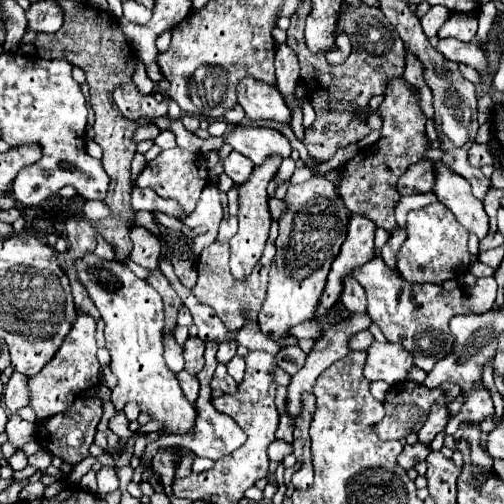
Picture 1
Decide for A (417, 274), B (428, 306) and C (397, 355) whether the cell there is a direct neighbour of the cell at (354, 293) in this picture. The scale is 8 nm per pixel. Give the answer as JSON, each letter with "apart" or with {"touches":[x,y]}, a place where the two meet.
{"A":"apart","B":{"touches":[362,289]},"C":"apart"}

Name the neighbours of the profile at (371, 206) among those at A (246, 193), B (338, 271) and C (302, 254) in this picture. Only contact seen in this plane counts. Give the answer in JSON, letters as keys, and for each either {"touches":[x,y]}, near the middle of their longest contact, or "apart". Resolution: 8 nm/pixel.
{"A":"apart","B":{"touches":[365,216]},"C":{"touches":[343,202]}}

